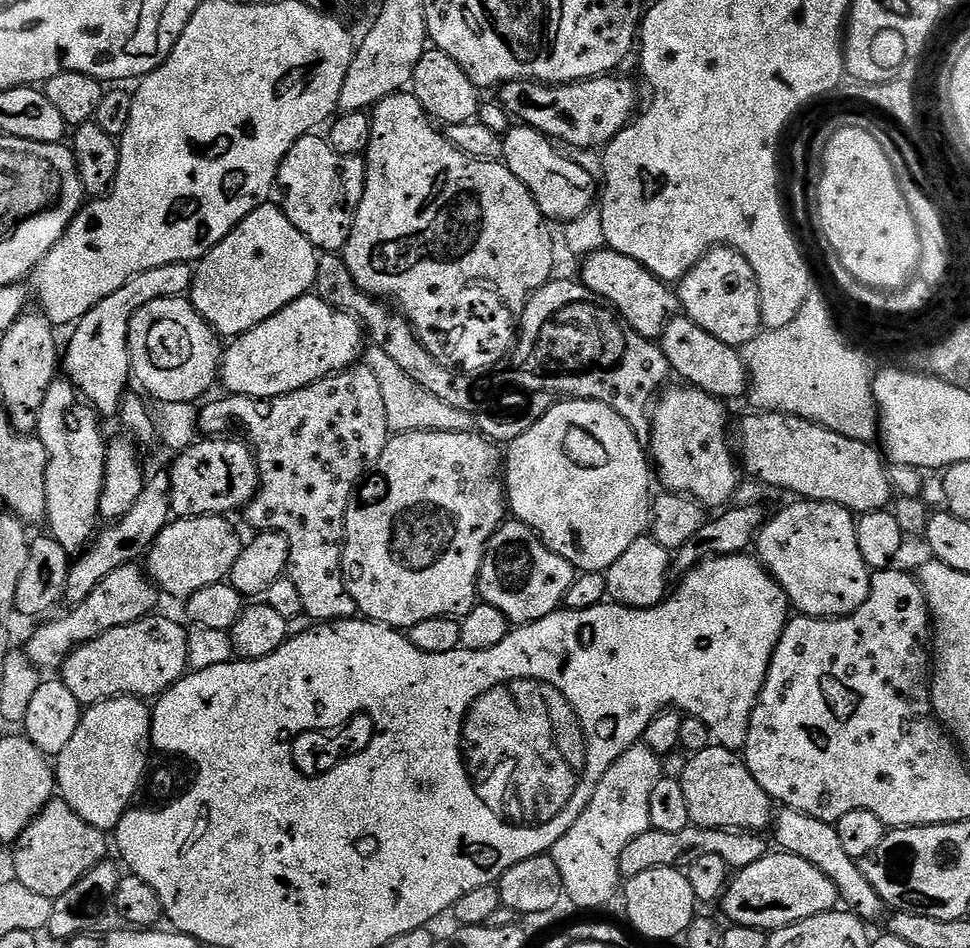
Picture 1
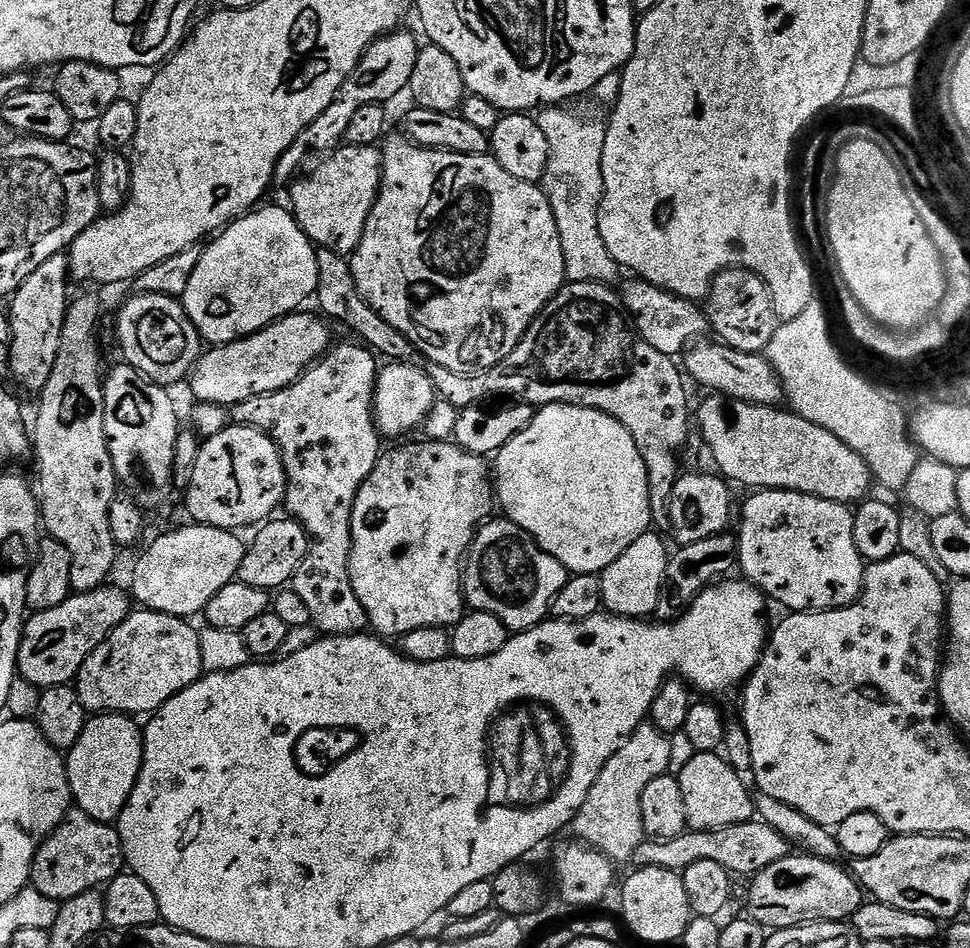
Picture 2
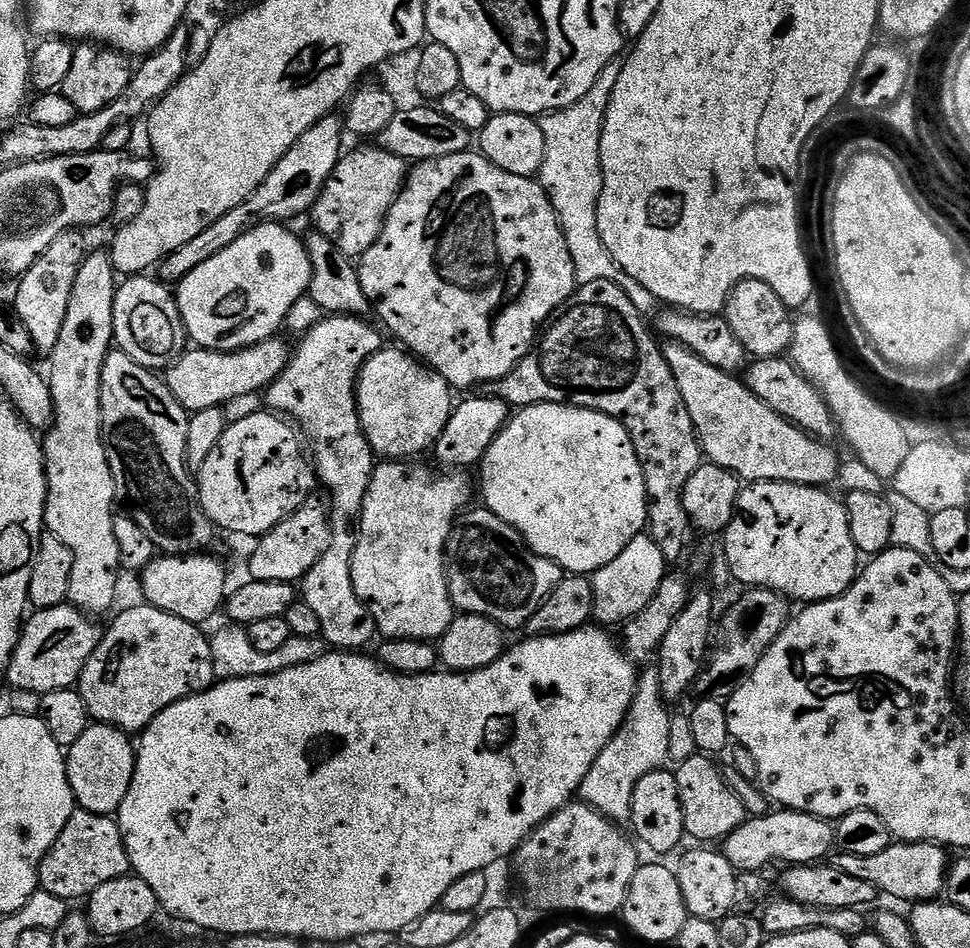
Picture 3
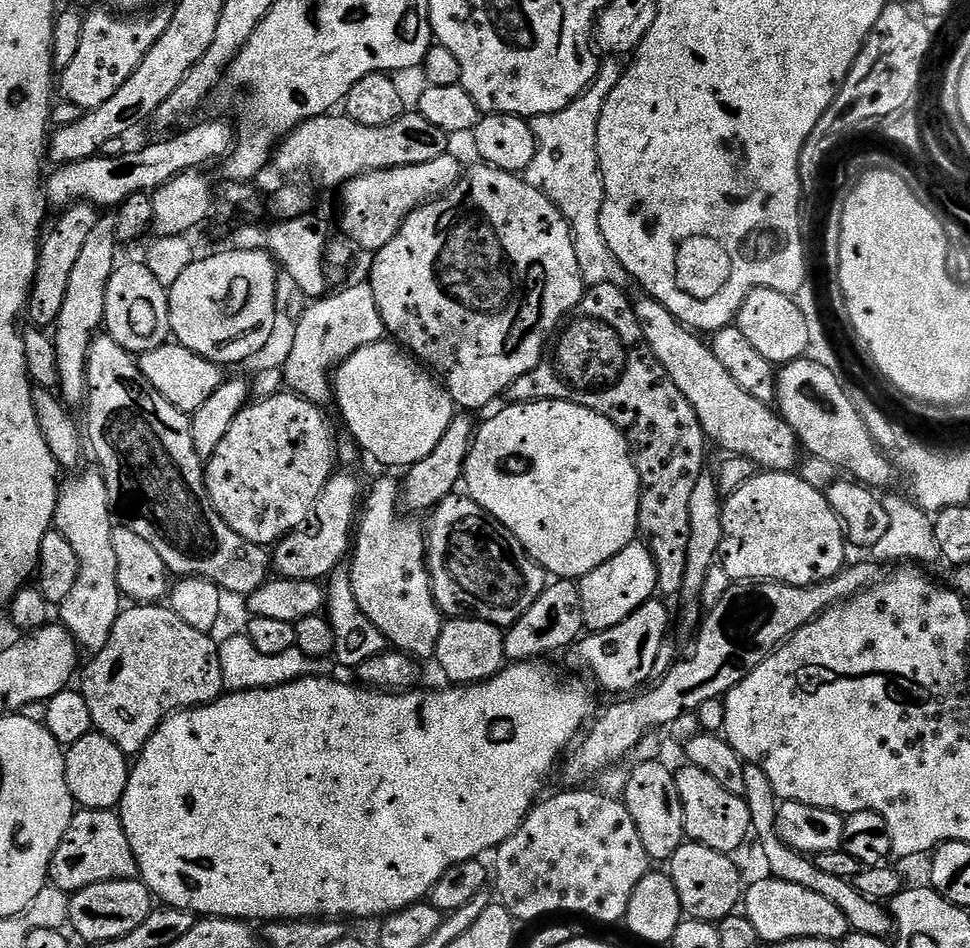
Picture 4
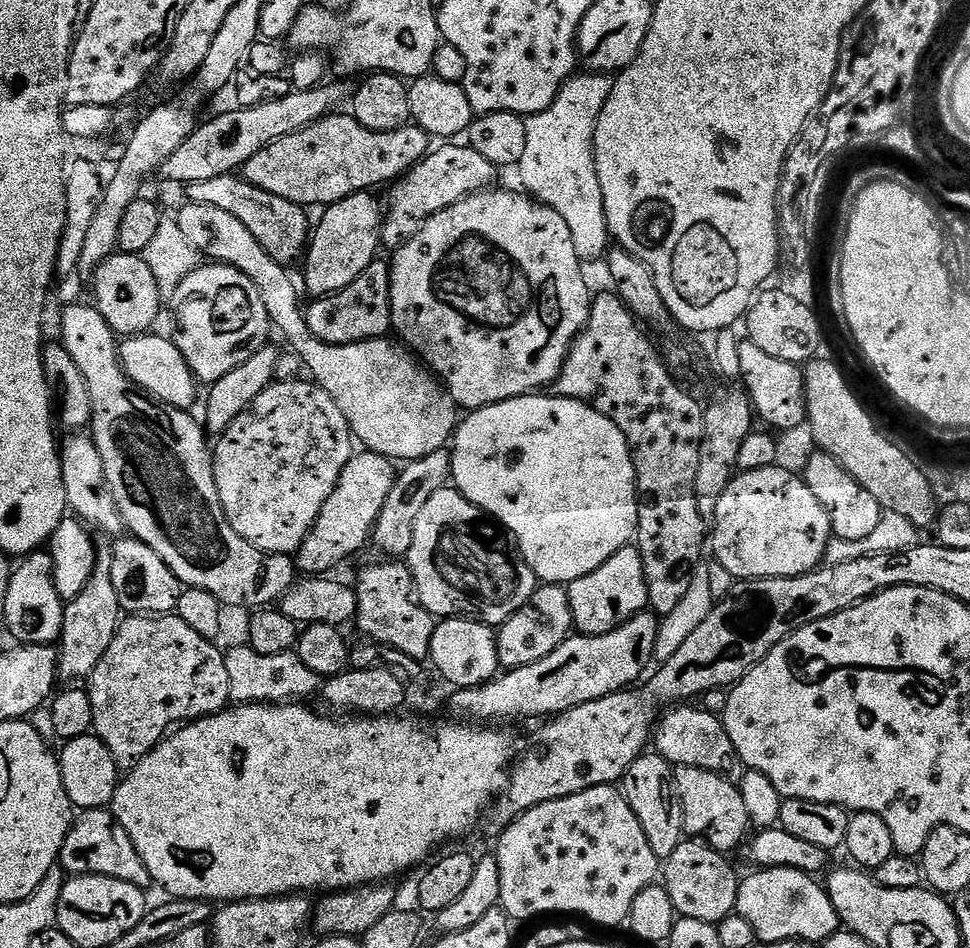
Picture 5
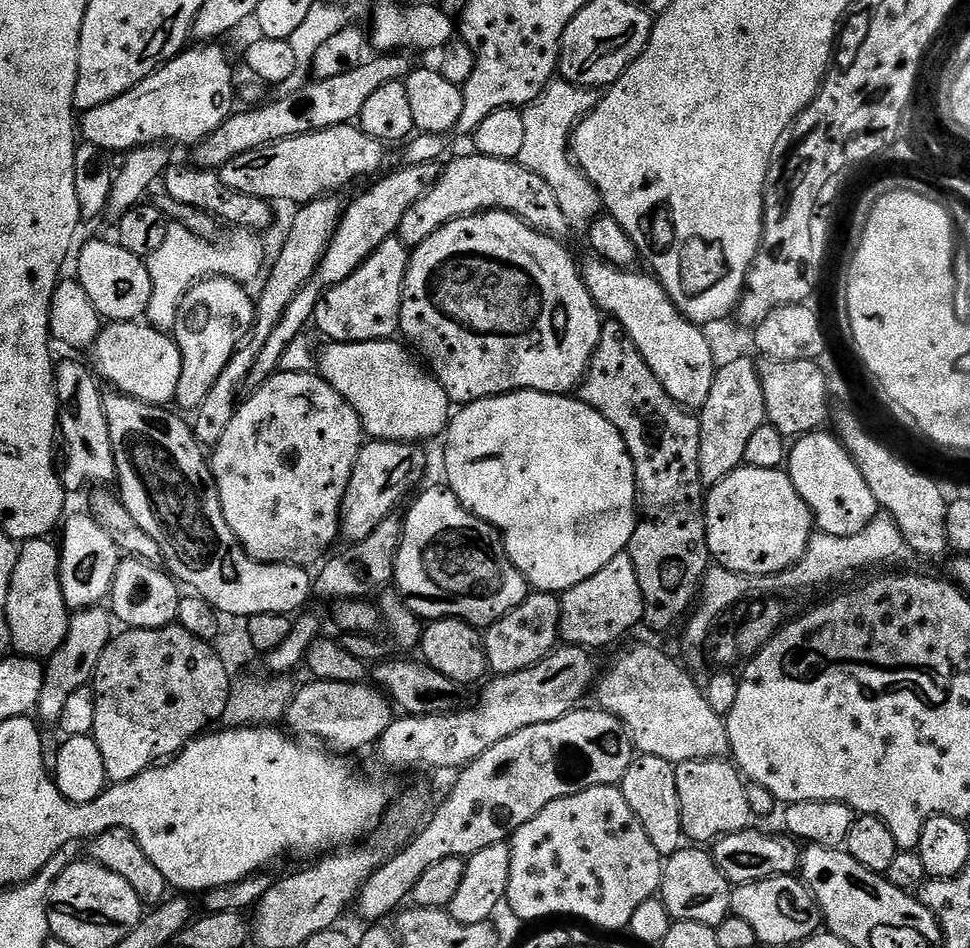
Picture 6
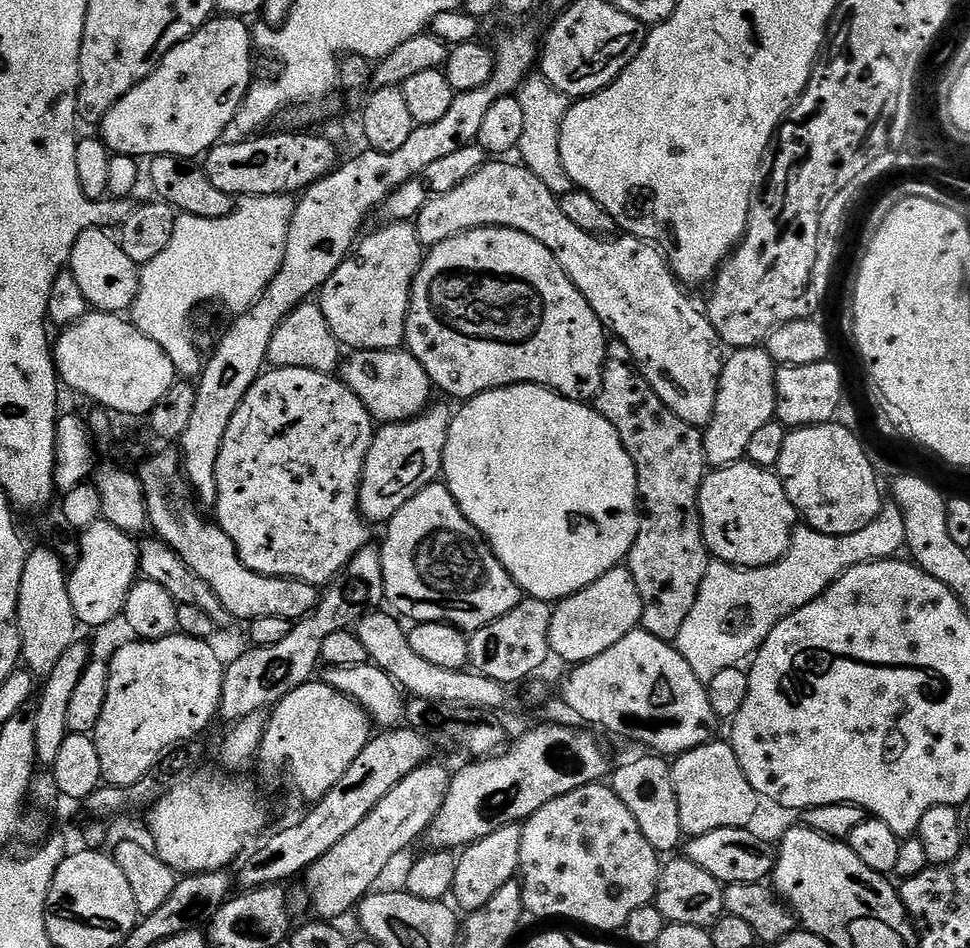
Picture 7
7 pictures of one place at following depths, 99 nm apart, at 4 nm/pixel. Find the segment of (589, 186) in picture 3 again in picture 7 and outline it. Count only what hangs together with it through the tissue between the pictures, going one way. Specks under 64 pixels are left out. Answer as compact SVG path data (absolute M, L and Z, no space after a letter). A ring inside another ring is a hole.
M533 74L520 85L520 91L515 93L517 102L522 106L522 114L526 117L526 126L522 129L522 138L518 149L519 159L524 167L530 169L550 190L557 194L573 191L572 179L566 174L566 166L562 166L560 153L560 135L562 122L570 107L569 97L562 95L543 75Z

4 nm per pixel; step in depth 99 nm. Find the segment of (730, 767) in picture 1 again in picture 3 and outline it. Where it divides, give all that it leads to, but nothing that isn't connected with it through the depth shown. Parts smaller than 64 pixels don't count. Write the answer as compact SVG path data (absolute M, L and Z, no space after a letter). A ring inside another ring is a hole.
M697 754L684 761L675 769L678 782L678 798L682 798L684 830L696 842L720 842L738 826L742 826L746 813L738 794L734 794L720 768L711 764L709 757Z

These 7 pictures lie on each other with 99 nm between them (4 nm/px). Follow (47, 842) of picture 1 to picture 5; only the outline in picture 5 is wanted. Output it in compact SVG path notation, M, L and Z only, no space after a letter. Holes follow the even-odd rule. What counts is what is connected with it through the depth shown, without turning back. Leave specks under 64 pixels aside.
M102 808L81 811L73 819L72 828L66 834L66 842L62 842L58 864L69 877L118 878L118 882L130 882L130 886L145 890L151 889L150 886L154 884L150 870L146 870L138 850L134 850L134 842L130 842L130 834L122 830L111 811Z

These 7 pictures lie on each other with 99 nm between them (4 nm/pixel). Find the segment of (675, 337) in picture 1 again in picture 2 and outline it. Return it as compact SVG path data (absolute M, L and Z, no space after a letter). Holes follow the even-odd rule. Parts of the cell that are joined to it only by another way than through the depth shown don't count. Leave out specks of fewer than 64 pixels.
M708 342L693 344L682 356L683 371L693 385L701 384L708 388L704 390L717 396L729 396L732 400L767 408L779 405L785 399L784 387L780 385L778 374L770 366L767 355L734 350L723 342L704 343Z

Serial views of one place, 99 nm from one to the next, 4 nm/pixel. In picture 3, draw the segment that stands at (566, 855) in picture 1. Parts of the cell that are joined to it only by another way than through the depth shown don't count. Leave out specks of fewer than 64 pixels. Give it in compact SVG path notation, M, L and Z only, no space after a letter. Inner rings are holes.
M652 666L645 672L643 669L639 673L636 693L624 719L624 725L616 733L615 738L604 747L602 754L598 754L598 762L594 762L594 766L590 766L590 774L586 774L586 778L582 778L582 786L578 793L579 799L583 803L591 806L596 812L600 812L607 820L613 822L631 821L630 802L634 798L634 786L638 786L638 782L642 782L642 778L646 778L646 774L661 771L669 763L668 751L670 750L670 726L673 713L668 712L667 707L669 708L669 705L660 689L659 667Z

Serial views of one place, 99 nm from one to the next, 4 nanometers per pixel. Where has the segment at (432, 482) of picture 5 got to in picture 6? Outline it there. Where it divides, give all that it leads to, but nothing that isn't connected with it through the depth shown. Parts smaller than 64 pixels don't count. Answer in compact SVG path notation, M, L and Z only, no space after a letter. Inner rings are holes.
M399 515L388 516L362 542L348 544L341 556L333 555L319 565L320 573L314 576L314 596L318 601L332 600L368 600L376 598L384 587L393 583L396 575L396 555L400 549L400 539L404 533L404 526Z

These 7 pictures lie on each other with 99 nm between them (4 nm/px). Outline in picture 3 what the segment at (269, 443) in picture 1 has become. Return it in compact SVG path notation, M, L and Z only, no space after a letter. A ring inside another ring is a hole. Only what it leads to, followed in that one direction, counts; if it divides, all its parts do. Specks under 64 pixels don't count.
M331 314L320 319L324 320L318 321L301 338L282 374L262 397L267 411L287 418L302 433L310 449L316 479L321 485L325 484L332 495L330 546L326 546L322 558L318 558L299 581L299 595L302 603L314 610L325 645L355 652L367 649L364 647L378 636L374 618L362 598L358 598L358 590L354 590L352 581L352 559L356 549L354 533L374 467L374 453L359 418L356 389L367 360L378 354L386 342L380 337L381 329L375 323L368 324L372 322L367 319Z

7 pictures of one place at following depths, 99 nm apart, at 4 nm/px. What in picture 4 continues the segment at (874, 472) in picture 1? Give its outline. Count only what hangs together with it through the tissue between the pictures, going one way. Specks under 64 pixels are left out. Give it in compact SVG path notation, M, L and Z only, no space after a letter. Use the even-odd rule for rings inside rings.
M647 294L641 297L634 304L638 326L642 326L642 334L654 358L658 358L666 374L670 374L670 382L674 382L674 386L686 394L686 402L694 406L694 414L698 414L698 422L705 437L711 443L713 440L724 454L750 458L757 469L769 472L793 471L797 467L798 441L779 411L746 394L746 390L742 390L742 386L730 378L730 370L726 370L726 366L714 358L711 347L705 341L703 344L700 341L703 339L693 329L675 320L670 310L662 306L662 302Z

